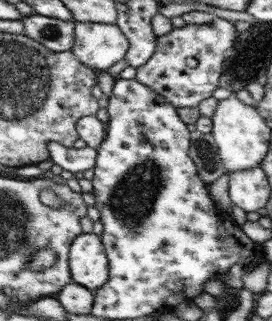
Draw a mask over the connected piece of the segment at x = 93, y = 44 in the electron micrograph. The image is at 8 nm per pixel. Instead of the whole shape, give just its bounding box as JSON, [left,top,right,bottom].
[69,22,128,71]

